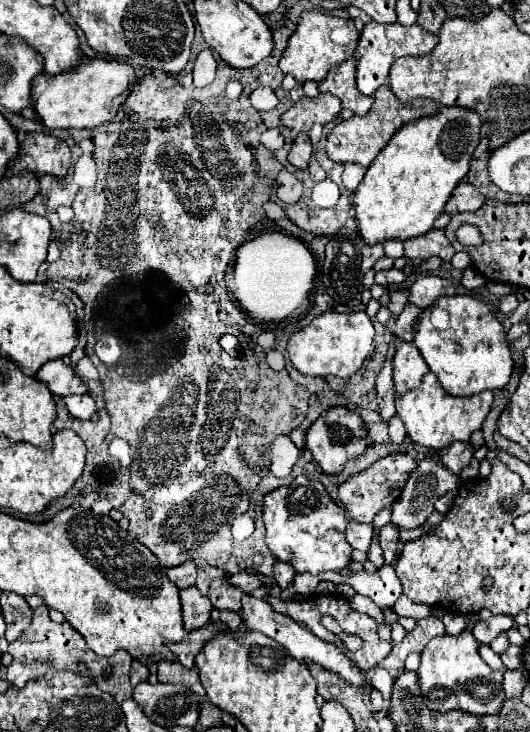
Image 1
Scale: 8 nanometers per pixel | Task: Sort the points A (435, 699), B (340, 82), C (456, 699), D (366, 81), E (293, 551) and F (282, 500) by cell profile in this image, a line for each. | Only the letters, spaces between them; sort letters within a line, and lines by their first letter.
A C
B
D
E F

